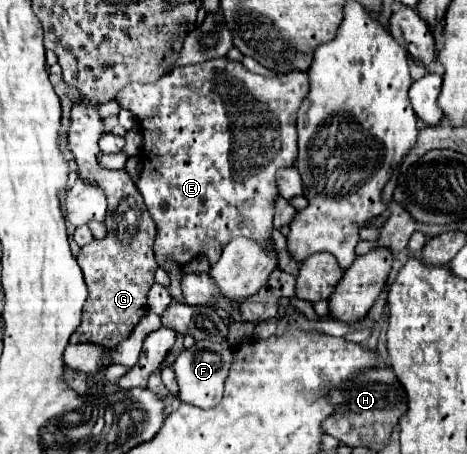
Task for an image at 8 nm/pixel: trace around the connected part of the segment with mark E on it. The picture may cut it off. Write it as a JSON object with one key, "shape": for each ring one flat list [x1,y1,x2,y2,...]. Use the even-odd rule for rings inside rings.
{"shape":[[226,57,202,65,176,67,154,85,130,83,116,95,116,103,128,109,142,127,142,173,136,187,158,229,154,255,160,267,166,261,184,267,200,257,206,257,214,265,224,245,234,237,266,237,272,231,274,203,278,197,276,173,296,163,296,113,306,95,306,71,262,77,250,73,240,61],[242,85,258,103,242,103]]}

